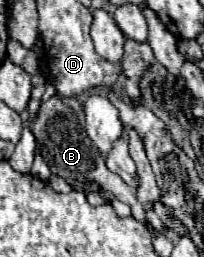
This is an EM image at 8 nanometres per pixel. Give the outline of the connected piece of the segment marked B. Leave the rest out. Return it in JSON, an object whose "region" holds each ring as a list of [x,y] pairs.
{"region":[[[55,95],[51,97],[49,101],[43,101],[41,103],[41,109],[39,109],[39,115],[35,119],[35,139],[37,139],[37,149],[39,153],[47,159],[47,165],[51,169],[51,173],[67,179],[69,183],[73,181],[93,181],[97,183],[103,191],[111,193],[113,197],[121,199],[123,203],[127,203],[133,211],[133,217],[137,221],[145,222],[150,225],[145,216],[145,209],[141,207],[141,203],[135,199],[131,187],[127,187],[127,183],[123,183],[123,179],[119,179],[119,175],[111,173],[107,167],[105,167],[105,161],[103,161],[103,155],[99,153],[99,149],[91,143],[91,139],[87,139],[87,133],[85,129],[81,127],[77,115]]]}

